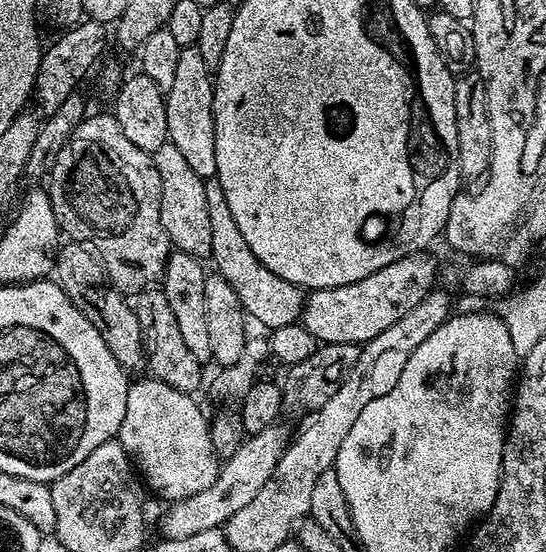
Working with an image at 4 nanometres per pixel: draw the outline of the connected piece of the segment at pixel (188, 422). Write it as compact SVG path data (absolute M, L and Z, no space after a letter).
M154 377L146 378L128 386L125 417L117 442L131 456L138 474L152 492L155 490L166 501L193 497L193 493L201 493L201 489L213 485L221 466L213 449L208 416L203 416L188 392L173 389Z

